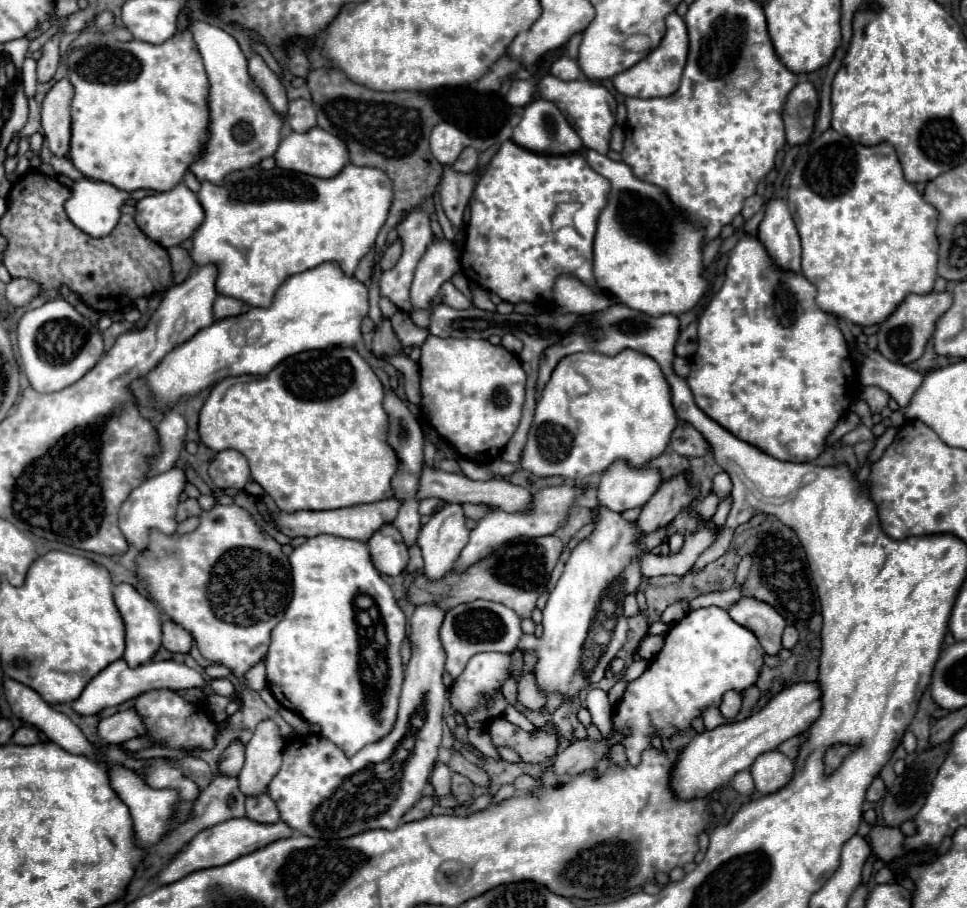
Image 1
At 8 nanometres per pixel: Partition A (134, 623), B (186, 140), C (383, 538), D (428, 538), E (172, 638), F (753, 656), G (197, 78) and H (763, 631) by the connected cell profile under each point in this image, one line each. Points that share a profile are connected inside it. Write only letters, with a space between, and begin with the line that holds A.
A
B G
C
D
E
F
H

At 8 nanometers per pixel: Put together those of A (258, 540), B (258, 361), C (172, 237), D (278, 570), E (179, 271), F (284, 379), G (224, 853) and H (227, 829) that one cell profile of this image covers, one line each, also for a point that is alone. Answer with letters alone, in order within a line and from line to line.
A D
B
C
E
F
G H

